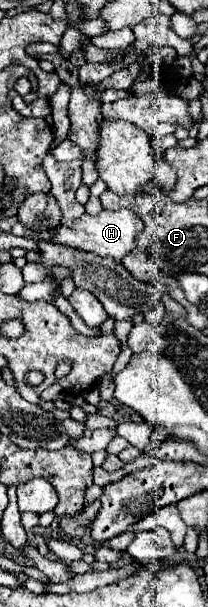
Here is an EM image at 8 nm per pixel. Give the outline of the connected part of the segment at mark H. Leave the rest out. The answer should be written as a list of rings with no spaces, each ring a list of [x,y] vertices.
[[[101,210],[97,216],[89,216],[89,214],[83,214],[79,220],[73,222],[71,228],[63,226],[63,224],[57,224],[57,226],[47,226],[43,220],[33,224],[33,226],[27,226],[31,232],[35,234],[41,234],[41,232],[53,232],[53,238],[49,238],[49,242],[53,244],[65,244],[65,246],[71,246],[71,248],[81,248],[81,250],[91,250],[95,254],[101,254],[101,256],[111,256],[115,258],[115,262],[121,262],[121,258],[125,254],[129,254],[133,248],[135,248],[135,236],[137,232],[141,232],[143,228],[143,222],[137,218],[137,214],[133,214],[131,210]]]

